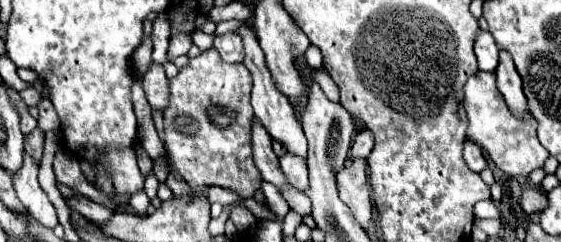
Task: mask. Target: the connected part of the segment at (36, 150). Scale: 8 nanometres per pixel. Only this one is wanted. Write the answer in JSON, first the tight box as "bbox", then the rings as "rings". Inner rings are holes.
{"bbox":[24,127,44,164],"rings":[[[36,127],[31,134],[24,136],[24,144],[26,144],[26,152],[40,164],[42,148],[44,148],[44,132]]]}

